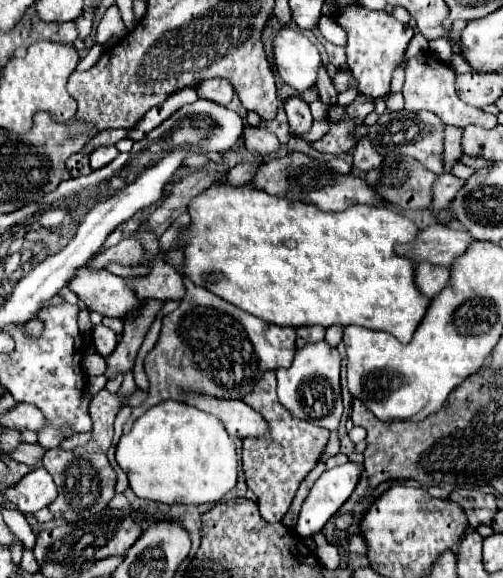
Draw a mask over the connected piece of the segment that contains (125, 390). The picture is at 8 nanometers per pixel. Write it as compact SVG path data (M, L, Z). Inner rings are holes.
M128 372L128 374L124 376L124 380L122 380L122 386L120 386L118 394L120 394L120 398L124 398L124 402L126 402L126 398L128 398L130 394L134 394L134 392L136 392L136 384L134 384L134 374L132 374L132 372Z

